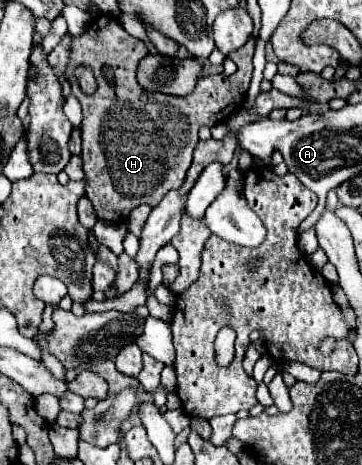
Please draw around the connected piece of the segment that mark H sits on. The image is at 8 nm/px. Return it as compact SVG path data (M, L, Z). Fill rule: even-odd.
M96 16L86 32L82 36L72 36L70 42L70 62L68 70L64 74L64 78L70 81L72 88L72 96L78 98L82 112L84 112L84 120L82 120L82 168L86 174L86 196L90 198L90 202L94 204L94 212L98 216L98 220L128 220L128 214L140 206L140 204L148 204L148 206L156 206L170 190L176 190L182 186L184 178L186 178L186 170L190 168L192 162L192 152L198 144L198 130L205 125L212 127L217 123L216 115L224 112L224 118L232 114L232 110L236 110L240 106L240 102L244 102L244 96L248 92L250 86L250 78L252 78L252 56L254 56L254 38L250 38L250 42L246 46L242 46L240 50L231 52L228 57L236 59L238 70L224 78L224 76L202 76L198 80L198 86L194 88L192 94L188 96L166 96L166 94L146 94L138 84L136 84L136 68L138 62L146 56L146 46L142 40L132 38L118 20L114 20L112 16ZM78 64L88 64L94 70L96 82L98 82L98 90L92 96L86 96L78 90L78 82L73 76L73 71Z

